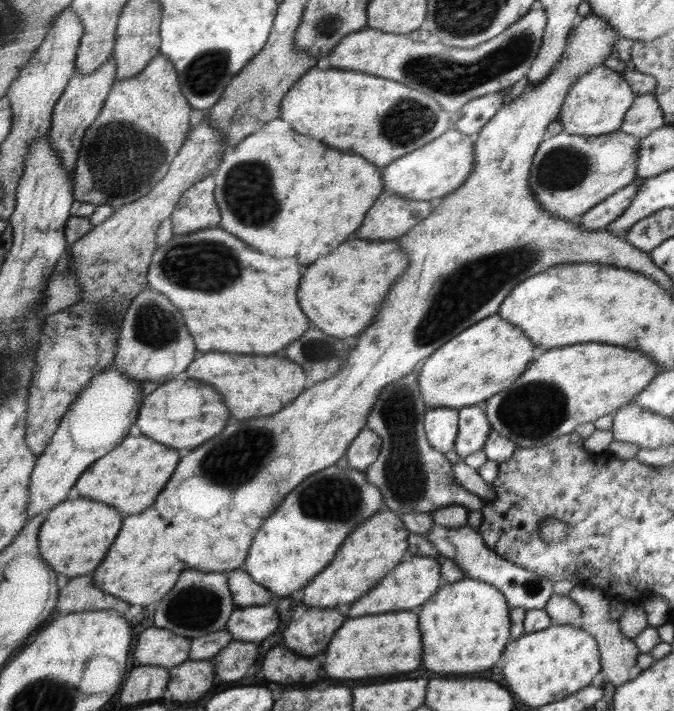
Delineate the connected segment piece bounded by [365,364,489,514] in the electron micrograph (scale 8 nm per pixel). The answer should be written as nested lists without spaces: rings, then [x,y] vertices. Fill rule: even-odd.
[[[419,364],[409,376],[385,388],[367,416],[367,428],[382,436],[383,442],[378,460],[365,471],[367,480],[381,490],[386,507],[398,514],[413,509],[432,513],[449,505],[482,511],[489,506],[488,502],[457,483],[451,462],[428,440],[425,424],[428,406],[418,381],[421,370],[422,364]]]

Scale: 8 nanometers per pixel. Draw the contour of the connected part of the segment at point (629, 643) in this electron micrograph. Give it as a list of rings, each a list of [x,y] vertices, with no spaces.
[[[579,584],[571,588],[567,597],[581,607],[581,616],[579,616],[577,626],[585,629],[598,641],[599,652],[602,654],[604,680],[611,682],[615,687],[625,684],[629,680],[629,668],[635,666],[639,652],[633,641],[621,634],[618,621],[609,617],[609,606],[612,602],[601,591]]]

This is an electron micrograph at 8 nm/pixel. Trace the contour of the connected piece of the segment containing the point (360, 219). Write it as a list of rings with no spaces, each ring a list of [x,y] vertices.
[[[281,117],[227,150],[221,166],[213,175],[217,186],[216,200],[222,212],[219,226],[227,232],[235,232],[235,236],[247,240],[253,248],[259,248],[259,252],[293,256],[303,266],[313,264],[319,256],[331,254],[353,232],[357,232],[363,226],[369,208],[386,190],[381,172],[369,160],[335,150],[311,136],[303,136],[291,126],[291,122],[281,120]]]

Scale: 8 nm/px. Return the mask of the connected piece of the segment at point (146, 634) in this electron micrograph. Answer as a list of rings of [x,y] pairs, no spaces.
[[[148,627],[138,636],[137,665],[157,665],[172,669],[190,658],[192,639],[166,628]]]

